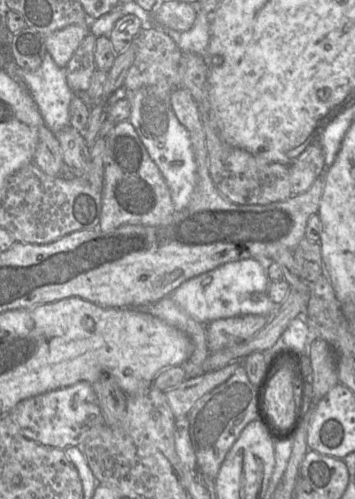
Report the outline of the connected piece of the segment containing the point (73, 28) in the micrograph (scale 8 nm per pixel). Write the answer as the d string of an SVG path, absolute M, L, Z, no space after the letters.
M90 21L86 24L73 24L44 37L47 52L61 68L67 66L73 53L90 33Z

